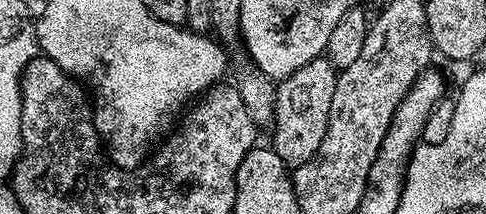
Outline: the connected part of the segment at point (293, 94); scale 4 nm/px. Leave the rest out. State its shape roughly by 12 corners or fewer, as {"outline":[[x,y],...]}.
{"outline":[[318,57],[276,84],[271,146],[317,156],[338,72]]}

